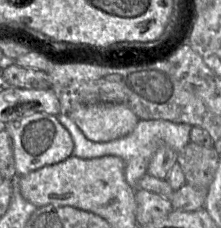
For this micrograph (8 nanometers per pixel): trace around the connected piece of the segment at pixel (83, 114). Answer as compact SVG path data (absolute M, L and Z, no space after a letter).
M112 103L83 105L67 115L93 142L110 142L124 137L139 121L128 107Z

